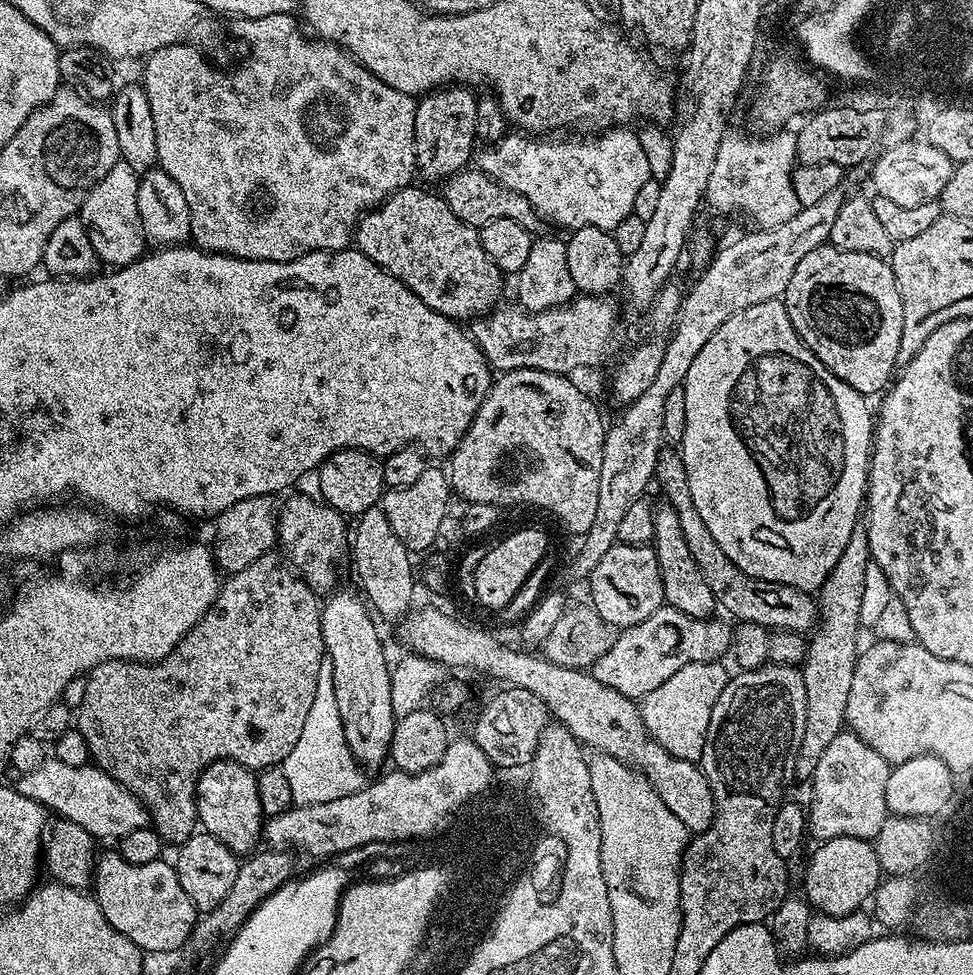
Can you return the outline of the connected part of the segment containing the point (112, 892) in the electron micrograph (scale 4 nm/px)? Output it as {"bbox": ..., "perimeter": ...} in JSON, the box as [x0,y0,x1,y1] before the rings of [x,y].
{"bbox":[94,850,198,954],"perimeter":[[[112,850],[105,856],[103,853],[96,862],[94,895],[102,914],[106,914],[106,922],[110,922],[118,934],[126,934],[126,938],[130,938],[130,942],[134,942],[134,946],[138,946],[145,954],[183,949],[198,919],[194,902],[190,902],[186,890],[182,890],[182,882],[178,882],[175,867],[169,861],[167,864],[166,860],[161,858],[145,864],[131,864],[120,856],[119,851]]]}

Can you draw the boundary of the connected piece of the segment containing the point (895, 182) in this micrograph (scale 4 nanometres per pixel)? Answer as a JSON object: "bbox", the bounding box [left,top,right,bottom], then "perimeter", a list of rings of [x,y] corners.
{"bbox":[872,138,954,206],"perimeter":[[[911,138],[892,147],[885,147],[875,157],[876,165],[872,168],[872,192],[882,198],[890,198],[890,202],[895,202],[897,206],[922,206],[922,202],[930,202],[931,200],[939,200],[942,189],[946,186],[946,182],[950,182],[950,174],[952,173],[954,163],[951,158],[947,157],[942,150],[938,150],[937,146],[928,144],[927,139]]]}

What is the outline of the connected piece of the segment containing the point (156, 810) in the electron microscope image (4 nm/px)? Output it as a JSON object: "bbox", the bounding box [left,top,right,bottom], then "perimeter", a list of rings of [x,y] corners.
{"bbox":[75,554,326,846],"perimeter":[[[269,554],[262,558],[254,558],[250,566],[231,573],[221,583],[220,592],[216,595],[212,608],[185,634],[182,642],[178,642],[178,646],[174,646],[174,650],[166,654],[166,658],[157,660],[155,664],[111,660],[94,666],[88,673],[86,698],[82,698],[82,706],[75,713],[75,727],[82,734],[82,738],[86,738],[91,763],[106,774],[110,774],[118,783],[126,786],[130,794],[134,794],[143,802],[144,809],[150,817],[151,827],[156,829],[161,840],[169,845],[179,846],[197,831],[196,780],[215,760],[233,760],[253,770],[275,768],[283,765],[286,754],[290,754],[290,750],[298,746],[298,738],[302,735],[302,726],[306,723],[310,702],[314,702],[314,689],[318,687],[318,670],[326,658],[320,625],[321,607],[317,593],[313,592],[312,587],[300,579],[291,567],[284,565],[279,555]]]}

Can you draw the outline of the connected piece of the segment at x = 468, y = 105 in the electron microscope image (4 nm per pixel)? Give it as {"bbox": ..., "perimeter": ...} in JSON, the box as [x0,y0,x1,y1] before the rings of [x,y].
{"bbox":[414,84,477,182],"perimeter":[[[452,84],[427,93],[417,101],[414,120],[415,160],[419,175],[442,182],[463,171],[476,146],[477,97],[471,89]]]}

